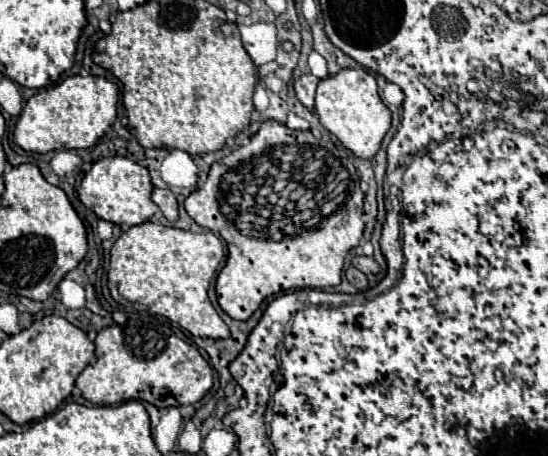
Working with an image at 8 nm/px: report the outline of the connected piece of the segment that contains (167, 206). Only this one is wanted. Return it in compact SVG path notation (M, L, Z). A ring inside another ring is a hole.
M153 189L153 197L151 199L163 211L167 221L173 223L177 219L177 199L169 189Z

